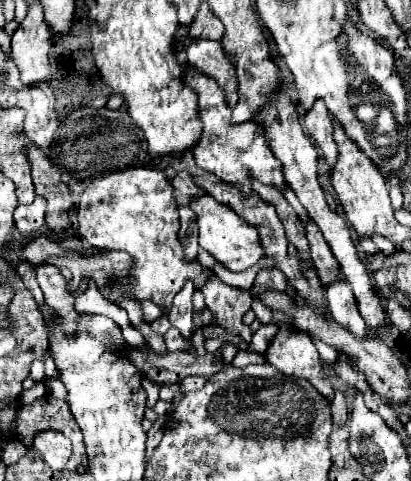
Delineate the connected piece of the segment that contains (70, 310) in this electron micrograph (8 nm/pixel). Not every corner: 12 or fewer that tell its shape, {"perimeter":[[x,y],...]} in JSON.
{"perimeter":[[41,263],[37,281],[45,303],[61,313],[63,329],[77,333],[75,293],[53,263]]}

